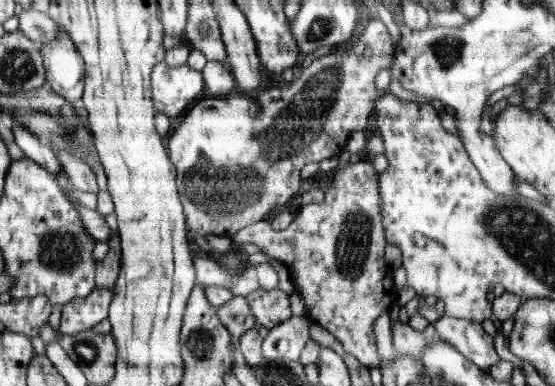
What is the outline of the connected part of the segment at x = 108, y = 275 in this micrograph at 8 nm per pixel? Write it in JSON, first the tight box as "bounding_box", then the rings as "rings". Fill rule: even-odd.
{"bounding_box":[94,231,122,289],"rings":[[[110,231],[107,245],[108,255],[104,259],[95,259],[97,271],[94,276],[94,283],[97,288],[115,289],[115,282],[119,277],[122,267],[122,243],[116,231]]]}

